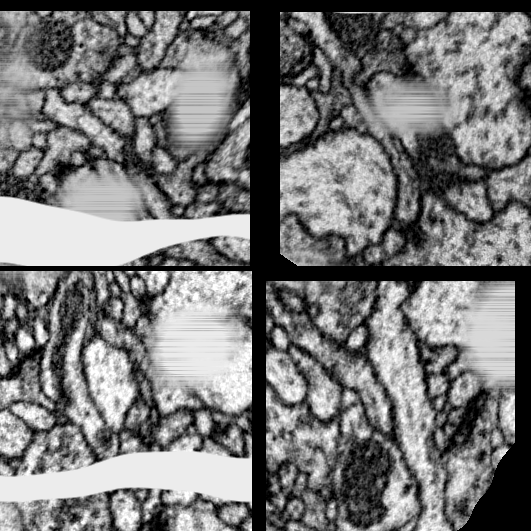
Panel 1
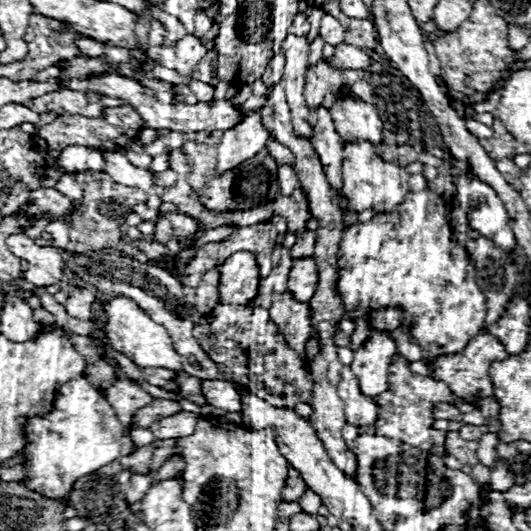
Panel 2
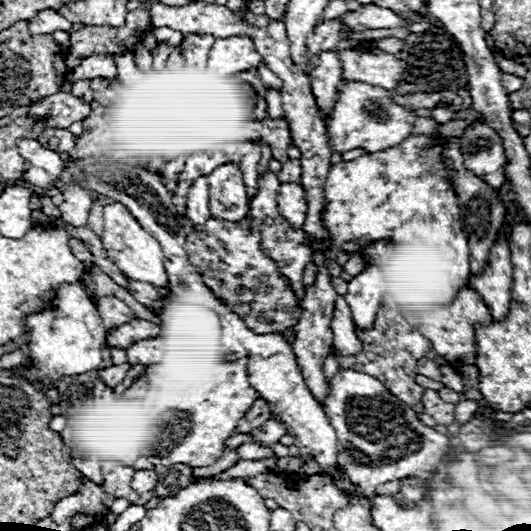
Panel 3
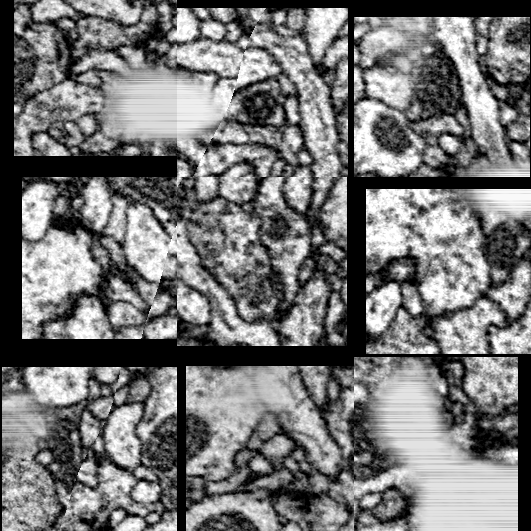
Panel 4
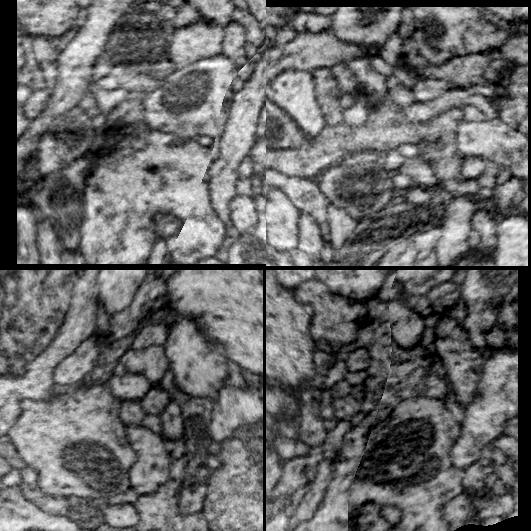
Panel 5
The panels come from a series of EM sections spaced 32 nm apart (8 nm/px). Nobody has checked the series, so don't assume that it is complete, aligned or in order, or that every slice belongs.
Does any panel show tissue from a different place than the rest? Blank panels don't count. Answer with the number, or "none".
none

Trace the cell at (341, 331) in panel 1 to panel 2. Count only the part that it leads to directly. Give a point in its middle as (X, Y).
(253, 355)

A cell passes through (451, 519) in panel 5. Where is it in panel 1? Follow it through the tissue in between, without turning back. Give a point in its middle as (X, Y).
(468, 458)

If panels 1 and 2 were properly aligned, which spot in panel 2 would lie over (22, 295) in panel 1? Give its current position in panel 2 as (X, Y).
(120, 226)

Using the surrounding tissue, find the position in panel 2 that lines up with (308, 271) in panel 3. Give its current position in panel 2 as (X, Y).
(313, 343)

